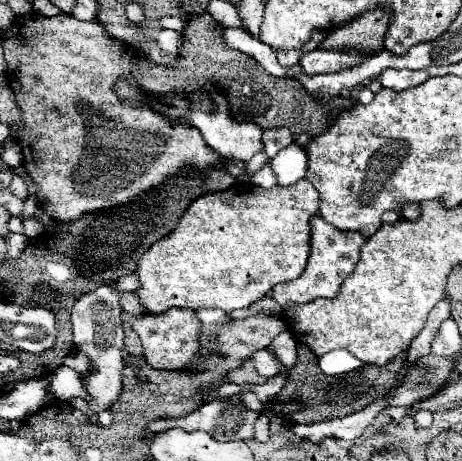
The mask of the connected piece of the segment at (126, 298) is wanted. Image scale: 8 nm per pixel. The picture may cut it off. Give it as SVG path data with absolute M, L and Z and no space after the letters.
M122 292L120 294L120 306L124 312L130 312L130 314L136 314L136 312L144 312L144 308L136 302L136 296L132 296L130 292Z

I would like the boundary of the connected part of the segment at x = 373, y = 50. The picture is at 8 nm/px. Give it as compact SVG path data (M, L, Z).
M374 10L366 16L356 18L348 26L330 32L320 44L318 50L358 50L364 56L378 54L384 48L384 34L388 28L388 12Z

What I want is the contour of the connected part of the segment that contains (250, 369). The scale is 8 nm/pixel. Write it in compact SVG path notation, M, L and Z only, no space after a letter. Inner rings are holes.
M246 360L242 366L230 370L226 374L226 382L232 382L232 384L260 384L260 374L256 372L254 368L254 362L252 360Z

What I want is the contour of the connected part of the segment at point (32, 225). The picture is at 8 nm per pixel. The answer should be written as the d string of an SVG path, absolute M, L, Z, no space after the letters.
M35 217L23 221L23 226L24 234L26 235L26 237L31 239L37 238L45 232L45 228Z

